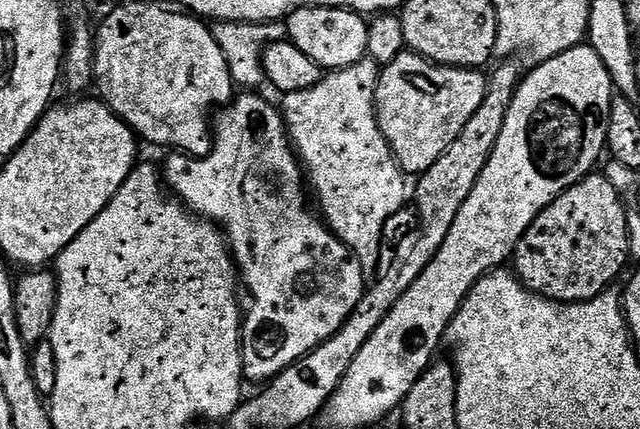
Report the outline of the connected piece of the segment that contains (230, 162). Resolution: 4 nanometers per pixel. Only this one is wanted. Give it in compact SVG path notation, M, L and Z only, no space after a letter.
M240 94L227 106L219 109L214 120L214 143L209 156L186 156L183 154L172 154L168 165L163 165L162 175L167 187L178 197L181 204L185 204L191 212L197 216L203 216L205 220L212 221L219 226L227 241L228 247L235 260L239 279L248 287L248 296L252 301L247 301L246 311L242 316L242 347L244 349L244 375L249 381L261 380L267 382L273 376L279 374L286 366L290 366L295 360L300 360L308 352L312 352L322 342L326 342L339 330L352 316L352 311L358 306L358 302L366 291L366 277L360 259L353 256L352 251L334 235L332 229L315 211L308 209L308 196L304 193L306 188L306 172L298 159L298 153L290 139L288 125L282 115L281 109L272 104L267 104L260 94Z

